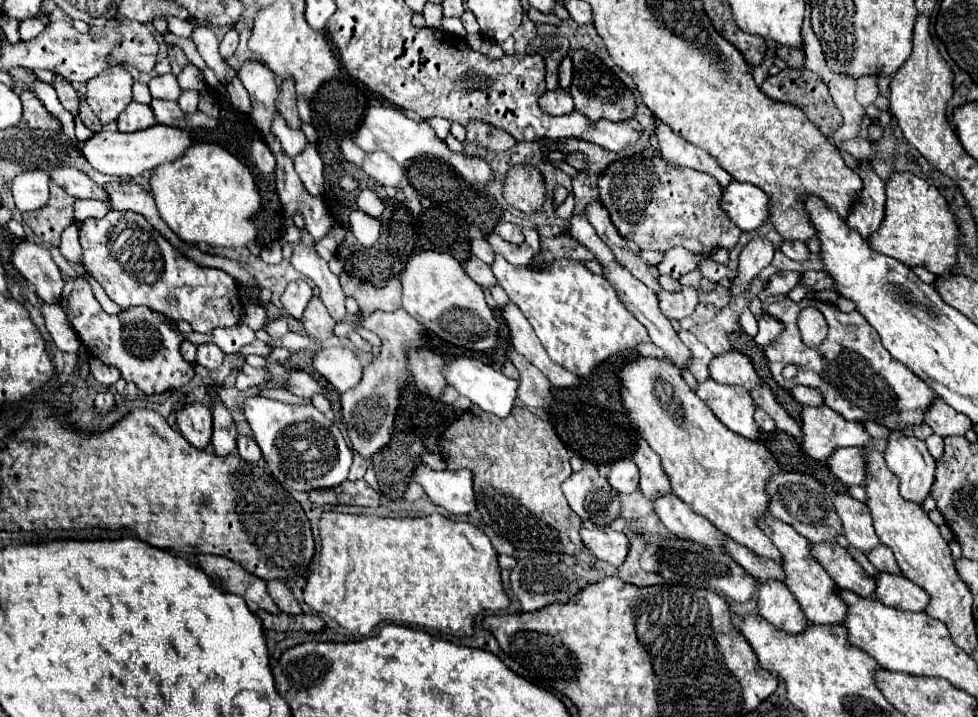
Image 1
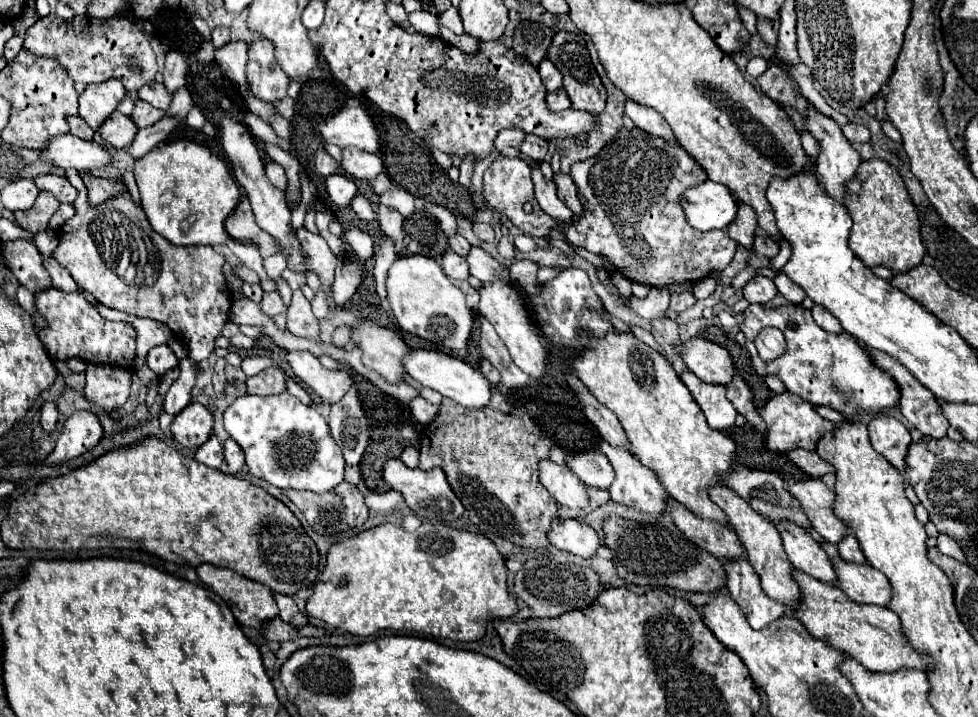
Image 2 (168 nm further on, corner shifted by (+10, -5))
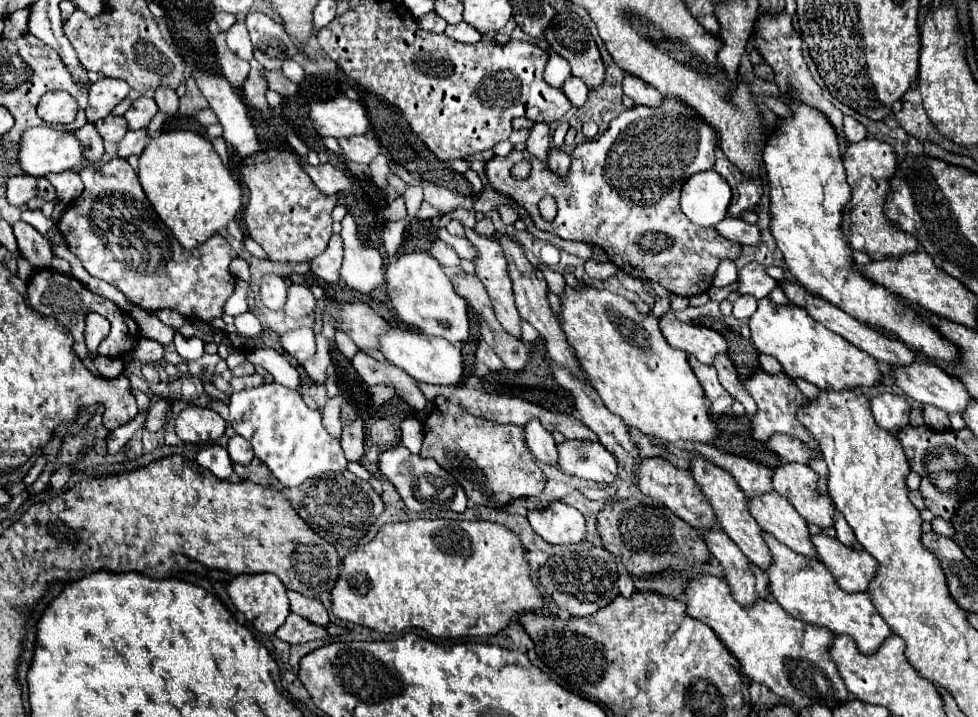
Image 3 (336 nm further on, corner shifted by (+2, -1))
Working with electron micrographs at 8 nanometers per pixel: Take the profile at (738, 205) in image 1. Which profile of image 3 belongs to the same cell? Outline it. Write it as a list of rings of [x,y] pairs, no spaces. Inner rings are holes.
[[[715,172],[693,174],[681,190],[681,210],[697,226],[715,226],[727,216],[731,200],[729,184]]]

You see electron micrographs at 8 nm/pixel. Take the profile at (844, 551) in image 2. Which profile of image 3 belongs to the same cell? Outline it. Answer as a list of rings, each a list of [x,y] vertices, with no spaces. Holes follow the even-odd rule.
[[[837,512],[835,514],[835,518],[833,518],[833,528],[835,528],[835,536],[837,536],[837,540],[839,542],[843,542],[845,546],[849,546],[849,548],[855,548],[855,550],[861,550],[861,544],[857,542],[857,538],[855,538],[855,534],[853,534],[853,530],[849,528],[849,524],[847,524],[847,520],[841,516],[841,512]]]

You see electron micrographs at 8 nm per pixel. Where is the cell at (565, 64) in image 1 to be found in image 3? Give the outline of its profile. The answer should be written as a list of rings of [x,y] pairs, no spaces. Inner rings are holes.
[[[551,52],[549,56],[549,62],[545,66],[545,72],[543,72],[543,80],[553,86],[553,88],[561,88],[561,84],[571,76],[571,66],[569,62],[565,62],[565,58],[557,56],[555,52]]]

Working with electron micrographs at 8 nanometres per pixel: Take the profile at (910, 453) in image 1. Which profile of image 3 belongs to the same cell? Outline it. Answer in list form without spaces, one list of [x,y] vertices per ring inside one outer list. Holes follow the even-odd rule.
[[[883,392],[871,400],[871,410],[875,416],[875,422],[891,432],[901,430],[909,424],[909,404],[903,396],[893,392]]]

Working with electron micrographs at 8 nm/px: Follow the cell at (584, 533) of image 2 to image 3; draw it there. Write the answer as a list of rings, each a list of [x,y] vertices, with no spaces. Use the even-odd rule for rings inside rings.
[[[551,502],[543,510],[529,510],[531,528],[549,544],[577,544],[585,540],[585,518],[573,506]]]

